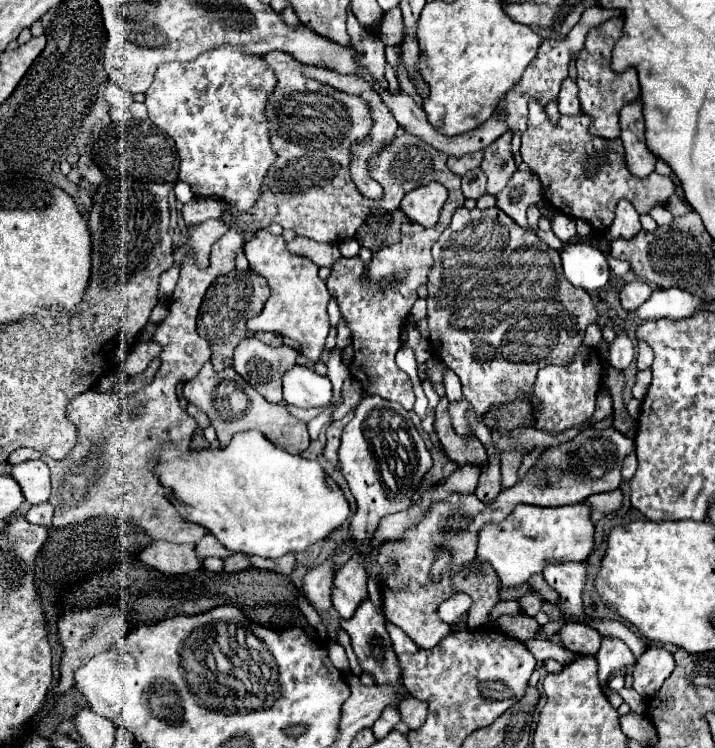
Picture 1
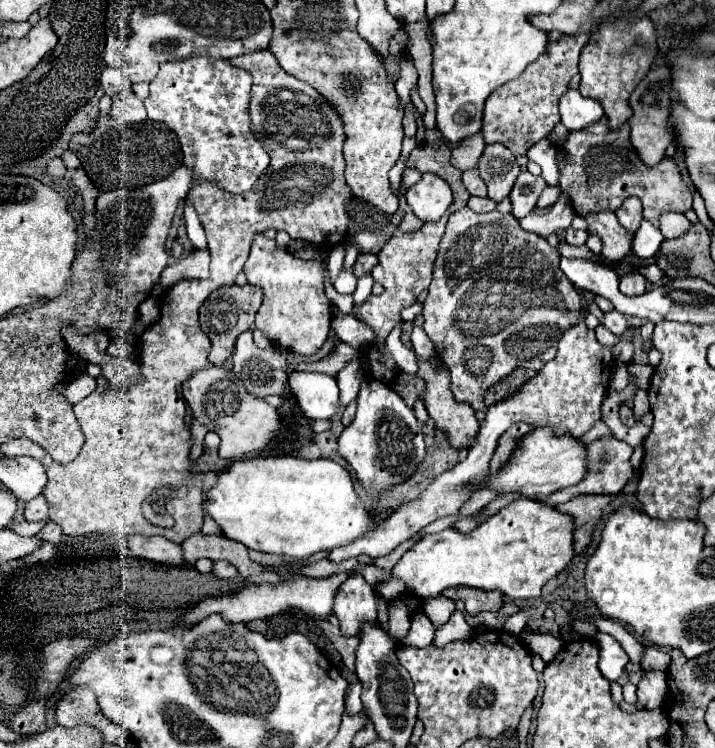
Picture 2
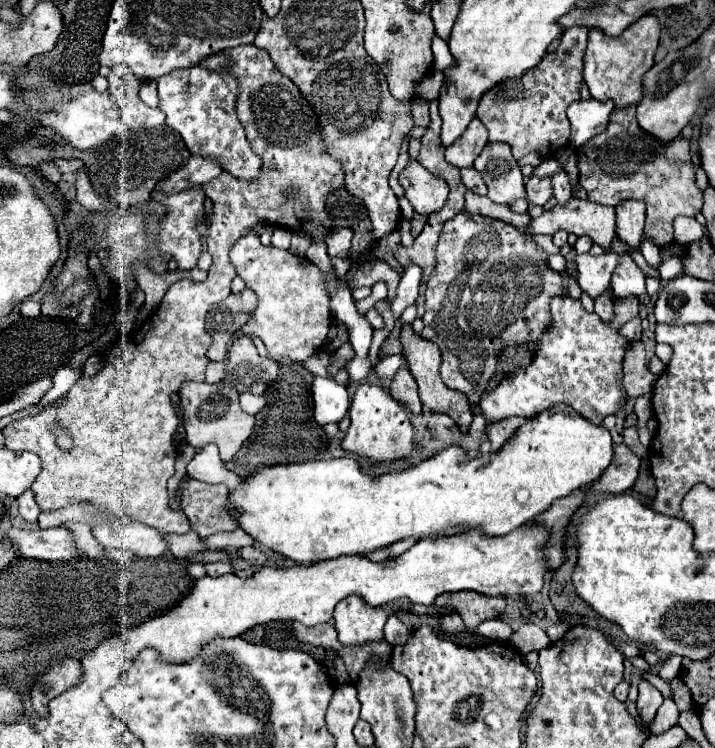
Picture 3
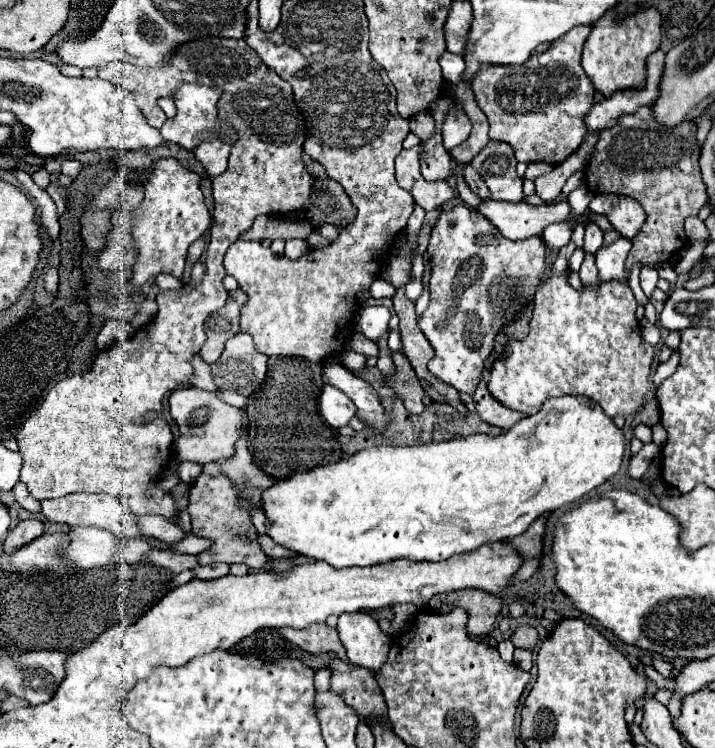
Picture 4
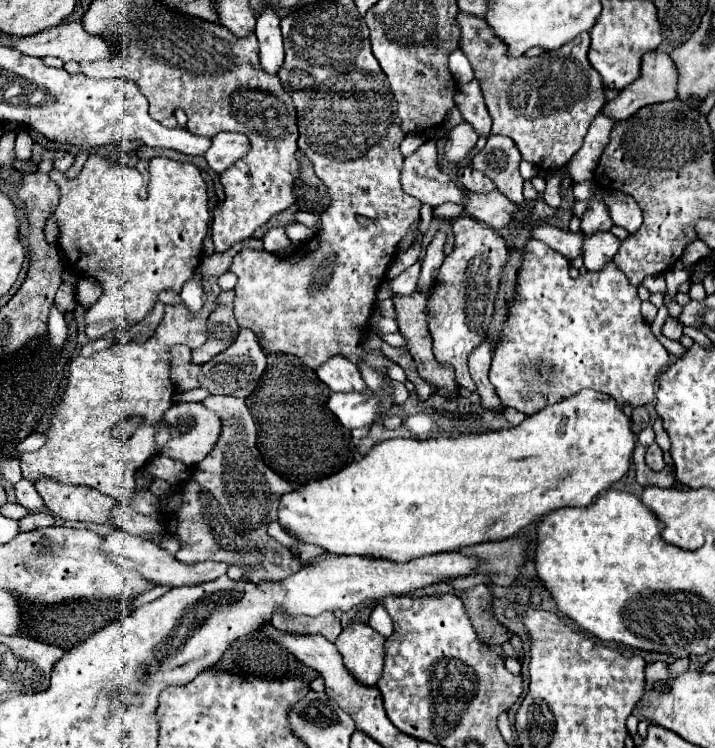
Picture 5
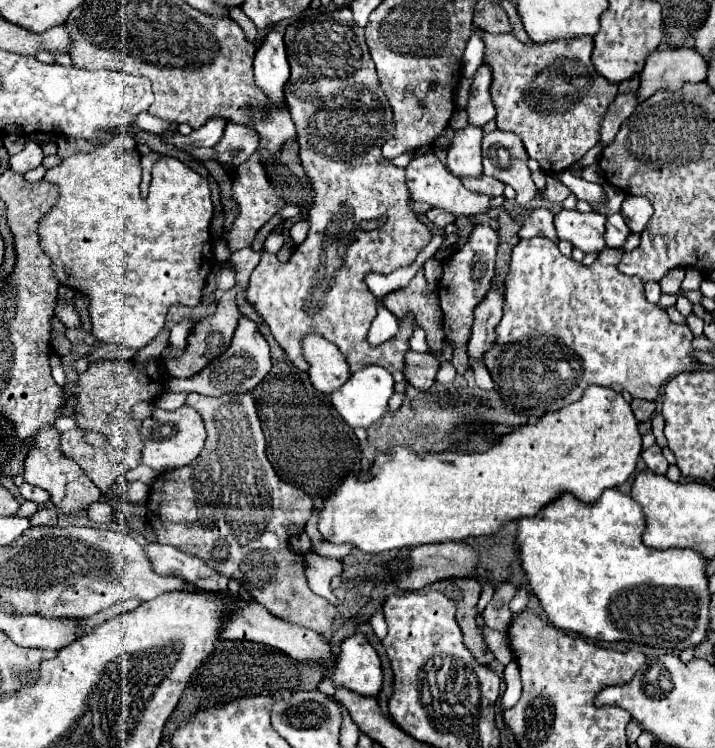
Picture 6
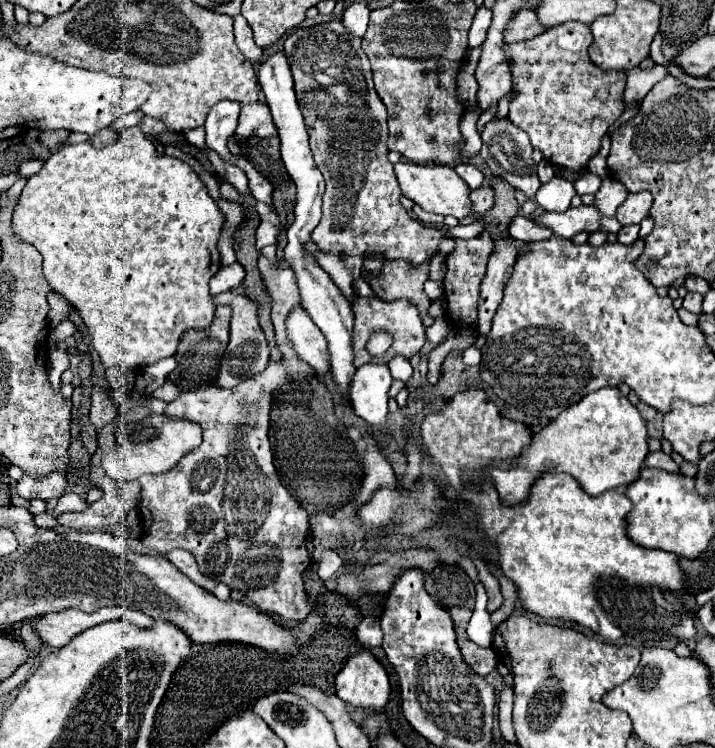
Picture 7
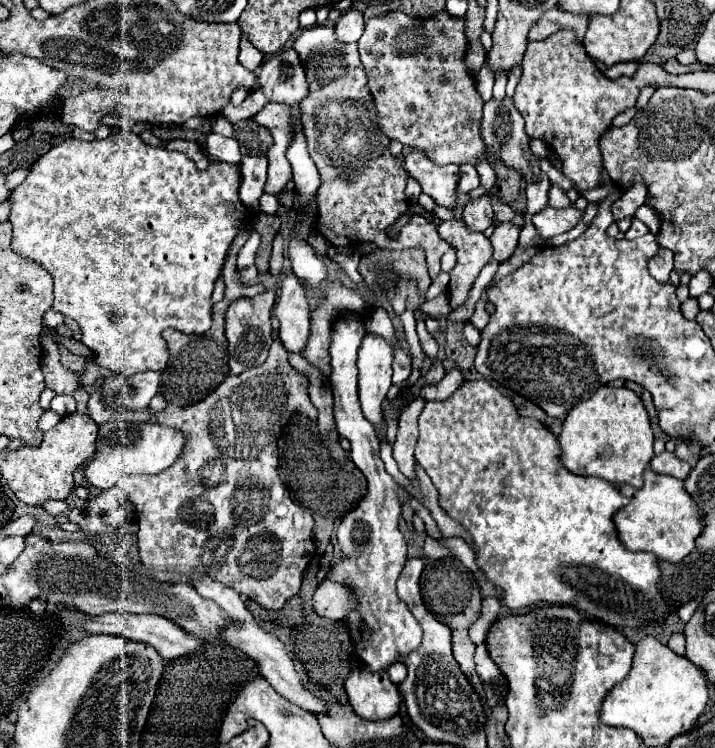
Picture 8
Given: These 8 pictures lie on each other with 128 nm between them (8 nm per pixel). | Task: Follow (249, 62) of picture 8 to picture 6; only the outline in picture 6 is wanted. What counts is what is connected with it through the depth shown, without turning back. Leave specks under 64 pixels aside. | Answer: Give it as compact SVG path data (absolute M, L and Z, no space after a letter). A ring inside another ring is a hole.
M234 8L232 10L232 16L236 16L236 22L242 26L242 30L244 30L244 34L246 34L246 38L250 40L250 42L254 42L256 40L256 34L258 34L258 30L256 30L256 26L242 14L242 10L240 8Z

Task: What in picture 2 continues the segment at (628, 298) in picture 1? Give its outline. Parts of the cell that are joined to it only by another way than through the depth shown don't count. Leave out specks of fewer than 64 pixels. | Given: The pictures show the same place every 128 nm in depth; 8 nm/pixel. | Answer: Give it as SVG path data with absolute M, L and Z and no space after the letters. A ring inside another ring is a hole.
M626 274L620 278L620 292L624 296L640 296L646 292L646 278L640 274Z

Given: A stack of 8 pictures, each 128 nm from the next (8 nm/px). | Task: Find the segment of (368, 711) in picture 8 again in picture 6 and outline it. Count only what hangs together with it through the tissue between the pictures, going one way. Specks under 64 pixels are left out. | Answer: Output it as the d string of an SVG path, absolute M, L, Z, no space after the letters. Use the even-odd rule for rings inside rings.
M352 634L342 642L336 670L332 678L324 678L320 682L318 690L332 696L338 684L360 696L376 696L380 692L380 658L364 634Z

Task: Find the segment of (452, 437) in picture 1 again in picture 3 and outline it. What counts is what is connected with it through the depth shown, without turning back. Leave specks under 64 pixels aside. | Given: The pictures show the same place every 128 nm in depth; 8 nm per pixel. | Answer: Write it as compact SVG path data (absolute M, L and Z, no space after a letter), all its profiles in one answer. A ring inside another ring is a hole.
M402 326L402 332L400 332L400 342L404 346L404 358L406 358L406 364L412 372L412 376L416 378L418 382L418 390L420 390L420 400L424 406L428 406L432 412L440 412L440 414L448 414L456 424L458 428L466 434L468 428L470 428L470 422L472 422L472 406L468 402L468 398L460 392L452 392L452 388L448 388L442 378L440 378L440 364L442 360L440 358L440 350L436 348L436 344L424 340L424 338L418 338L412 330L412 326Z

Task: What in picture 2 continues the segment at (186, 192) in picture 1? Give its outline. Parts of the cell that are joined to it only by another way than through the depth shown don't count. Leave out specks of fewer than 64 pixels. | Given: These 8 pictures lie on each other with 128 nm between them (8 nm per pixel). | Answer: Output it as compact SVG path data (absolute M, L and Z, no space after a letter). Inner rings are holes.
M184 200L184 218L186 218L186 228L188 228L188 238L192 242L194 248L206 248L206 236L204 236L204 228L196 216L196 210L188 204L188 200Z

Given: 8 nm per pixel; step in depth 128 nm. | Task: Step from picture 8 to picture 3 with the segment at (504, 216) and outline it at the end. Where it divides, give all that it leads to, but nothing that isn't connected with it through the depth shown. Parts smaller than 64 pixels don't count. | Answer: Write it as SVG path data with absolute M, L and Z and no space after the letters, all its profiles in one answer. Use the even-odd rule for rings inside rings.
M608 290L602 292L602 294L596 298L596 302L594 302L594 310L596 310L596 314L598 314L602 320L606 320L606 322L612 320L612 316L614 316L614 308L612 308Z

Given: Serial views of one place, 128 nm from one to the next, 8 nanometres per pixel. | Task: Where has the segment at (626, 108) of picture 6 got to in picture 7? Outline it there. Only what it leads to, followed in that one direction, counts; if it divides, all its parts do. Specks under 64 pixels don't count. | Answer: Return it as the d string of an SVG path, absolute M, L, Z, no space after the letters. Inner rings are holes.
M654 66L650 70L640 70L640 68L634 68L634 70L628 70L626 72L626 78L628 78L628 86L624 90L624 106L630 108L632 104L644 100L644 96L648 94L648 90L660 82L664 76L668 74L668 70L664 66Z

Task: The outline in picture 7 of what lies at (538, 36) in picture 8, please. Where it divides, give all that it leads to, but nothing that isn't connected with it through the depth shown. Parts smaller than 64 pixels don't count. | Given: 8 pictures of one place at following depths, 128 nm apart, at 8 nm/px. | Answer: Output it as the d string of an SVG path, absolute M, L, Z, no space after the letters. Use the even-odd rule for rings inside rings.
M522 8L522 10L514 12L510 22L506 24L504 40L508 40L508 42L528 40L532 36L538 36L542 30L544 28L540 28L540 24L536 24L536 14L528 8Z

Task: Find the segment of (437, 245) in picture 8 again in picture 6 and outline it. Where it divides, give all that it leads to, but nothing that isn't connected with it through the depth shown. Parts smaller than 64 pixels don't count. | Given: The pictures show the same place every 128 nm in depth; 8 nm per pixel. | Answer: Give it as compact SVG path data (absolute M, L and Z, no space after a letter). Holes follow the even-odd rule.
M348 6L304 16L292 22L284 32L286 52L290 60L290 78L284 86L286 106L298 130L300 160L314 186L314 206L308 212L310 232L308 238L298 246L294 256L282 264L276 254L264 252L258 266L252 270L244 298L270 326L274 340L284 348L288 358L300 370L308 370L308 362L302 356L302 338L306 334L320 334L344 352L350 364L350 372L374 364L388 372L404 370L404 354L408 352L408 336L414 326L412 314L400 320L400 332L382 346L372 348L366 342L368 328L376 318L376 296L368 290L364 276L368 272L390 274L400 266L414 262L418 252L430 242L430 230L418 220L412 210L410 192L404 178L404 168L394 166L382 156L382 144L394 134L392 106L386 94L380 90L378 74L372 64L364 28L360 28Z

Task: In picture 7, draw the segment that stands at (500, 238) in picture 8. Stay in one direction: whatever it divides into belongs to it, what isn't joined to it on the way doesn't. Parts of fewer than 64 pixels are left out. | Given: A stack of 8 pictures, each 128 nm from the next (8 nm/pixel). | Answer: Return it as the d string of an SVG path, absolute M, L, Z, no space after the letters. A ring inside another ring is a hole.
M506 238L506 240L498 240L496 248L490 256L488 262L488 270L486 276L480 284L480 300L478 300L478 336L488 336L490 324L492 324L492 316L496 314L498 304L502 302L502 292L504 292L504 284L510 280L512 276L512 268L516 262L516 248L520 246L520 242Z

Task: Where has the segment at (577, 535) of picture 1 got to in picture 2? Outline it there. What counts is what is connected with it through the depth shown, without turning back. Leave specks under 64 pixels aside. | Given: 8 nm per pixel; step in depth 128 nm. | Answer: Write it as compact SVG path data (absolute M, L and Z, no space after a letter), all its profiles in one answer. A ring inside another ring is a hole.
M518 498L498 514L484 520L474 532L460 534L446 528L438 534L428 534L412 550L408 550L392 572L384 572L372 564L360 564L356 572L376 588L388 576L402 578L406 588L422 602L438 596L452 586L472 586L480 590L500 590L510 598L538 598L540 588L574 558L574 518L556 508Z

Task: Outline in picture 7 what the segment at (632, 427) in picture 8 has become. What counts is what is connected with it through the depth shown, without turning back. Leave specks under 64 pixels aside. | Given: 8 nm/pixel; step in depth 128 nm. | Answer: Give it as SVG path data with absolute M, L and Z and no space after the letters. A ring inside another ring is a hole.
M600 388L580 402L572 404L558 418L550 420L540 432L532 436L532 444L520 452L516 460L500 460L492 462L492 466L482 474L462 474L462 482L466 490L480 492L482 484L488 480L496 488L500 502L504 506L520 506L528 502L528 496L544 472L566 472L574 476L574 480L588 492L590 496L598 496L606 490L614 490L622 484L632 484L640 476L642 462L648 454L648 430L644 420L640 418L636 406L630 404L628 398L620 394L618 388Z

